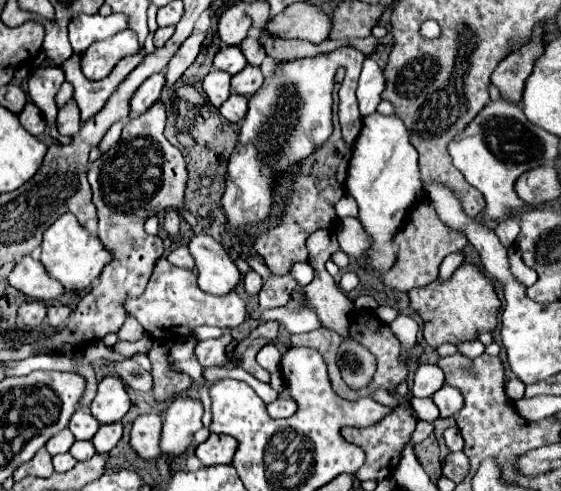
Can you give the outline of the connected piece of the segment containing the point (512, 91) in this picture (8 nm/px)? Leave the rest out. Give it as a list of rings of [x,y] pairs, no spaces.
[[[536,29],[536,35],[528,43],[528,47],[514,51],[494,69],[492,83],[500,89],[500,95],[504,95],[504,99],[520,103],[524,81],[532,73],[534,61],[544,53],[544,45],[540,39],[542,39],[542,29]]]

